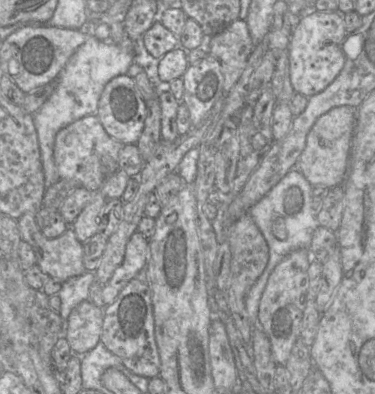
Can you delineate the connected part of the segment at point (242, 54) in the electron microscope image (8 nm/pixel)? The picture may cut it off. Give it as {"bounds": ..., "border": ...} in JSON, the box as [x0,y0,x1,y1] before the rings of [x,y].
{"bounds":[205,19,254,93],"border":[[[237,19],[211,38],[205,38],[209,55],[219,60],[224,76],[222,93],[229,93],[239,79],[254,43],[245,20]]]}

